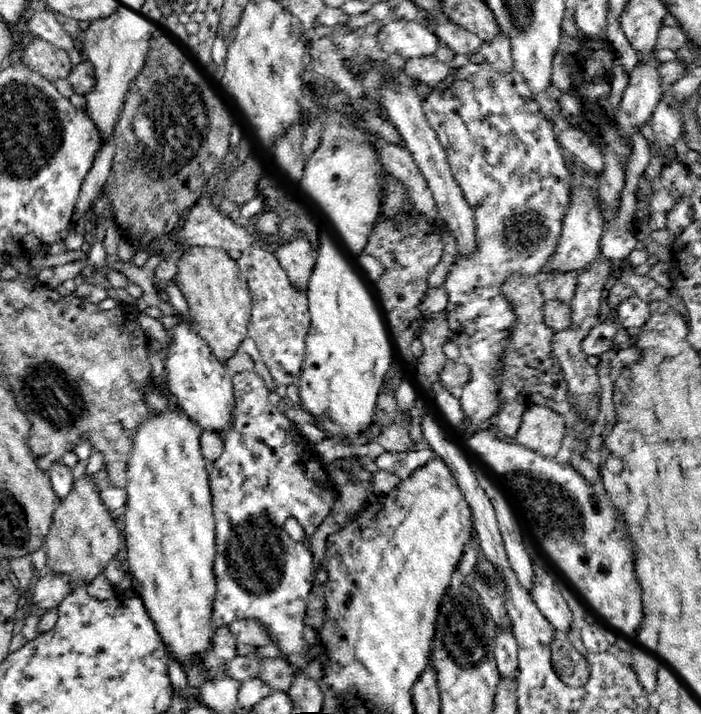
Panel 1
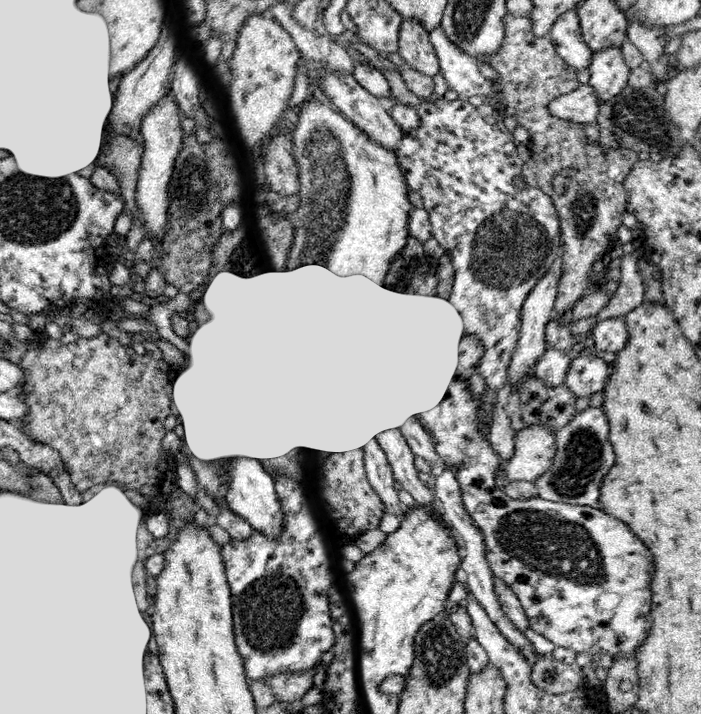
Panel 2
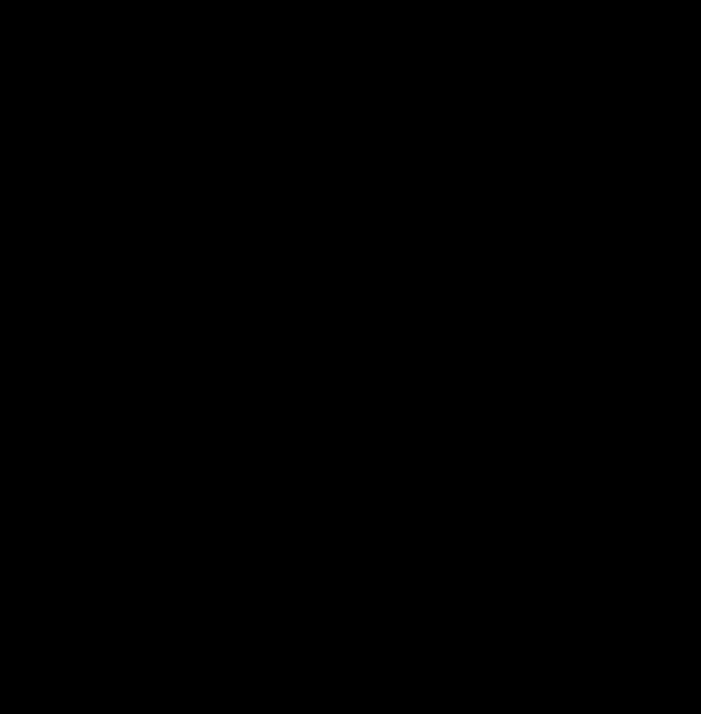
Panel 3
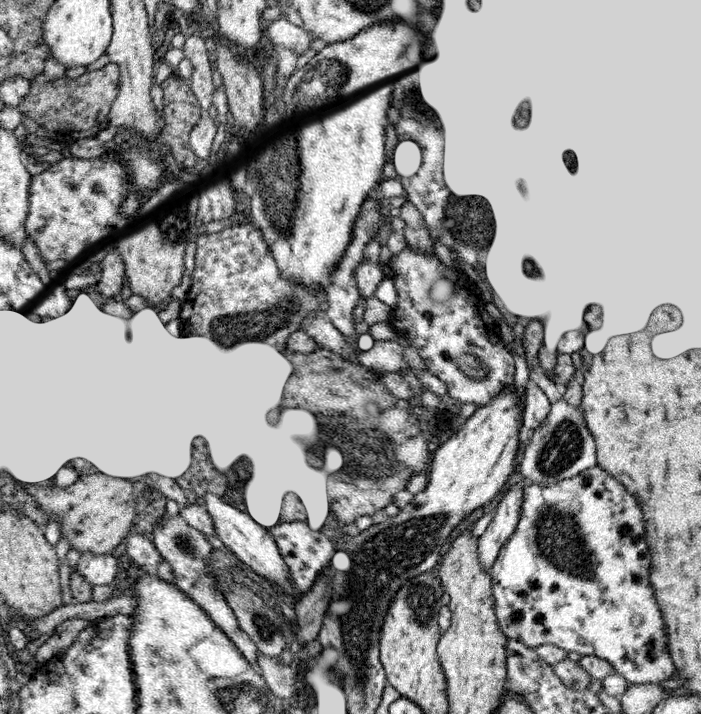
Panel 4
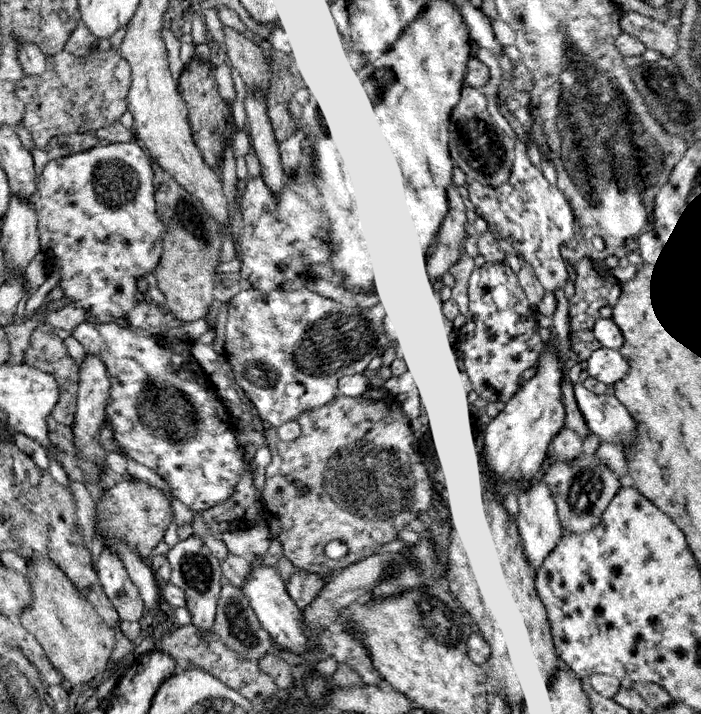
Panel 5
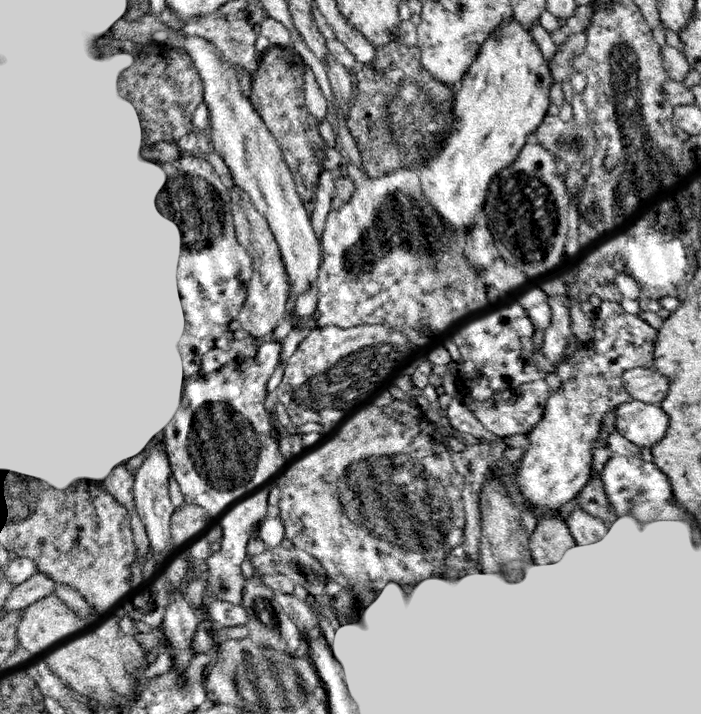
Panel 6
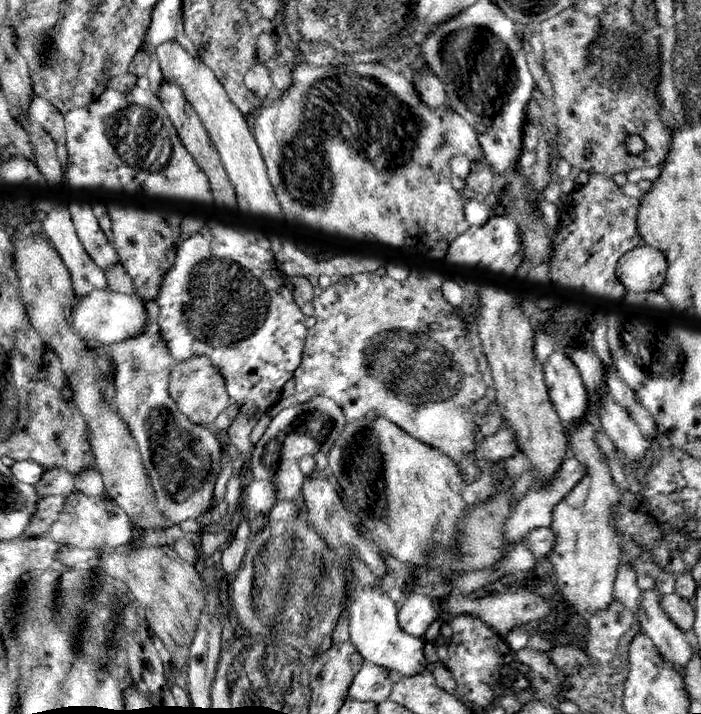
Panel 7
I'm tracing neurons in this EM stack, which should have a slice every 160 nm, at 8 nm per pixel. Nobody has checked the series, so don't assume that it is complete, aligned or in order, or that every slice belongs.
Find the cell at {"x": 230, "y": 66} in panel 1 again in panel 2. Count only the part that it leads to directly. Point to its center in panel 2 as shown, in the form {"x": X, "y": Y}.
{"x": 266, "y": 61}

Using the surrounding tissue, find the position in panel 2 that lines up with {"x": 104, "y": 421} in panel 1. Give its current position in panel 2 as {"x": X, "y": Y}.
{"x": 133, "y": 483}

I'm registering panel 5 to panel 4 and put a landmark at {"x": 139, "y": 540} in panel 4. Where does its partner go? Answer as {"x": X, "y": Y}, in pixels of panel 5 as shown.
{"x": 156, "y": 572}

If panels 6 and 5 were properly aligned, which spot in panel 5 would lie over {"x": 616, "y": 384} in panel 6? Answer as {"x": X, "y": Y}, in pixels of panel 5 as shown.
{"x": 583, "y": 330}

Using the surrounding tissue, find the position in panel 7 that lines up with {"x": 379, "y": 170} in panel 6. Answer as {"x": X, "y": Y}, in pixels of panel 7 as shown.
{"x": 310, "y": 57}

